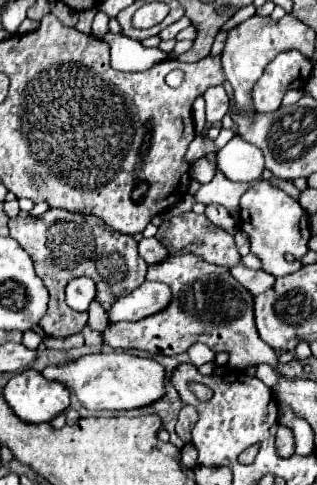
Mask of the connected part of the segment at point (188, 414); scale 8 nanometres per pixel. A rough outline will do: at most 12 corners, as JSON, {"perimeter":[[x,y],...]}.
{"perimeter":[[182,407],[176,433],[184,443],[190,442],[198,415],[194,407]]}

